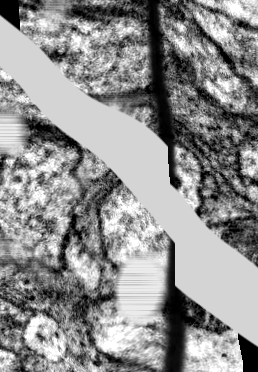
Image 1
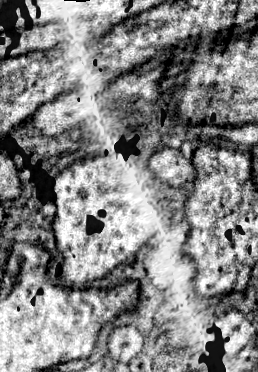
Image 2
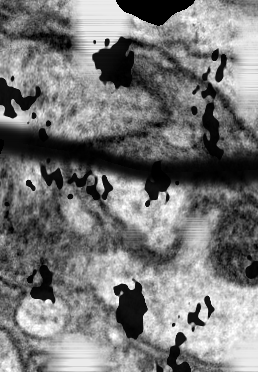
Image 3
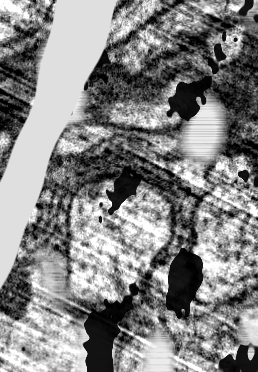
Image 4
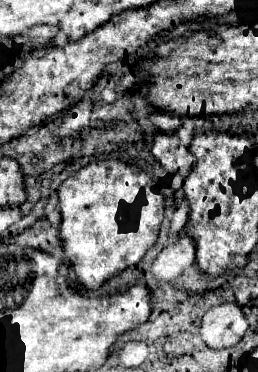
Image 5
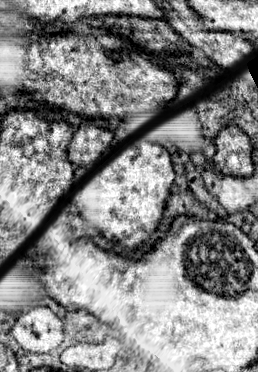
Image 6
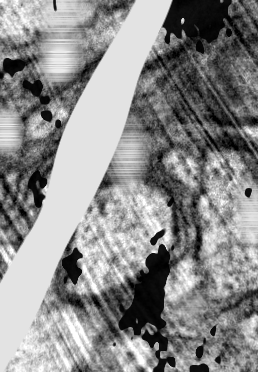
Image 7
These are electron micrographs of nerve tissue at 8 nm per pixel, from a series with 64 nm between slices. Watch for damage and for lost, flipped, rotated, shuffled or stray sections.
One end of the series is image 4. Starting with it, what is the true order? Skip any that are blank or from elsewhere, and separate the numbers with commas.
4, 7, 2, 5, 1, 3, 6

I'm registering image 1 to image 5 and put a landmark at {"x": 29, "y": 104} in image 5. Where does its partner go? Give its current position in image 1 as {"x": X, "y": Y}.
{"x": 221, "y": 89}

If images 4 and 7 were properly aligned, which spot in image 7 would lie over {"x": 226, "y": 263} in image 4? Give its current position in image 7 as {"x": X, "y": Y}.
{"x": 230, "y": 267}

